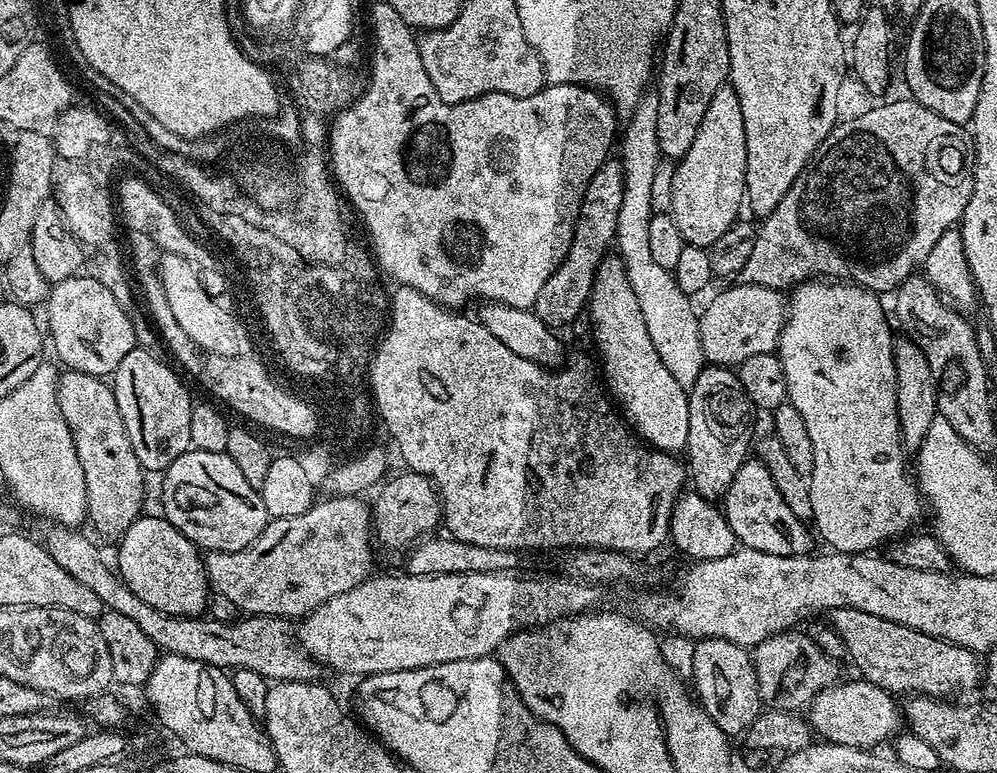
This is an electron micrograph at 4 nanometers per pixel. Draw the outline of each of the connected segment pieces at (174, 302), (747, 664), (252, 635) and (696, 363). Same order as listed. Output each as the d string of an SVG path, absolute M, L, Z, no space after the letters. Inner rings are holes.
M163 253L158 260L158 271L162 278L162 290L166 290L166 299L170 302L174 318L201 352L219 356L221 352L232 352L232 344L236 344L236 328L232 328L232 320L228 320L228 312L224 307L216 308L204 292L200 292L200 284L196 284L196 276L192 276L192 268L178 254Z
M726 638L697 640L693 648L694 660L690 680L700 707L712 719L714 726L718 726L718 730L725 732L728 737L743 737L762 711L760 687L752 665L751 651Z
M56 530L60 532L56 532L53 534L49 540L46 540L46 547L48 549L49 554L51 557L54 558L56 562L58 562L58 566L62 566L64 570L68 574L72 574L74 578L78 580L78 582L84 583L85 586L89 587L90 590L94 591L94 594L97 594L99 600L103 602L105 609L108 609L111 612L120 613L126 616L126 618L130 618L132 622L137 623L139 627L141 627L142 632L146 634L151 641L155 642L157 649L168 653L169 655L173 656L180 656L184 658L191 658L194 661L198 662L206 662L207 665L214 665L215 668L223 668L225 670L235 670L238 668L247 668L248 670L254 670L255 673L262 674L266 677L270 682L277 682L280 683L282 681L313 681L317 679L318 671L320 671L319 665L313 660L311 657L307 656L307 653L304 651L303 648L300 647L299 643L295 639L294 630L291 624L287 619L283 617L276 617L276 616L246 616L230 623L222 623L218 622L217 620L207 618L204 616L199 617L190 617L190 616L170 616L165 612L154 610L152 606L148 606L146 603L142 602L140 598L133 591L130 590L128 586L124 584L124 581L120 579L119 575L104 562L99 550L96 548L97 541L95 539L87 540L86 537L80 533L80 530Z
M645 91L638 106L632 109L627 117L628 126L623 127L622 139L618 144L619 159L622 166L622 198L618 202L618 226L616 227L615 247L626 266L626 274L630 278L630 286L634 286L634 294L638 294L638 306L642 306L642 318L646 318L646 330L650 334L650 342L654 342L654 350L658 350L658 358L666 365L666 370L674 374L678 386L685 390L692 388L698 374L706 367L702 342L700 341L700 318L697 309L692 309L690 296L679 289L673 273L662 270L650 251L649 231L650 218L654 214L650 206L650 185L654 182L654 174L658 170L658 162L662 159L658 146L658 98L655 91Z

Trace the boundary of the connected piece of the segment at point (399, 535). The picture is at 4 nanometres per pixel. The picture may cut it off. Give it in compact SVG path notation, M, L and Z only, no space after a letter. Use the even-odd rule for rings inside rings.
M401 472L401 476L394 477L392 481L389 479L375 493L376 505L373 503L370 508L370 524L374 529L375 541L377 538L382 547L392 550L409 549L421 538L435 533L442 524L440 495L436 493L432 481L417 472Z

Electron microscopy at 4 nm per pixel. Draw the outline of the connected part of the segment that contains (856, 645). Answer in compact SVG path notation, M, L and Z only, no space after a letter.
M834 608L830 616L830 626L842 638L847 659L860 667L859 675L890 693L952 698L959 688L981 683L981 657L968 648L878 618L878 614L866 614L866 610Z

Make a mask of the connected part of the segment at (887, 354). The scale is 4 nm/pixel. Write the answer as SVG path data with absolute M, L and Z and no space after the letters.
M816 278L791 289L787 316L780 335L778 355L786 370L787 403L802 414L810 442L814 442L814 466L808 480L815 531L838 552L871 553L893 538L911 533L926 504L915 479L904 477L904 444L900 441L896 405L894 335L884 317L881 297L851 282L825 282Z

